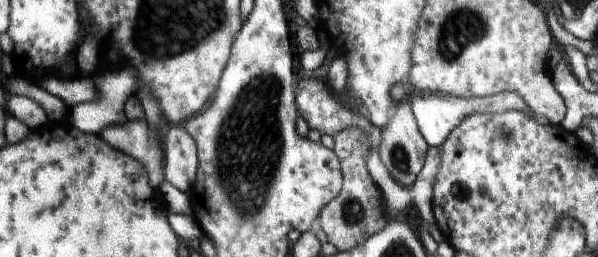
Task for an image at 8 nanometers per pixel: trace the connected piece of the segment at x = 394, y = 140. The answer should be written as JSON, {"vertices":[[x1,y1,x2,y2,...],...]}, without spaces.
{"vertices":[[408,99,396,102,393,108,394,114,388,120,388,124,381,129,380,137,380,159,389,175,402,187,410,187,418,180,419,173,422,172,428,143,419,130,418,123,415,121,415,114,408,104]]}

